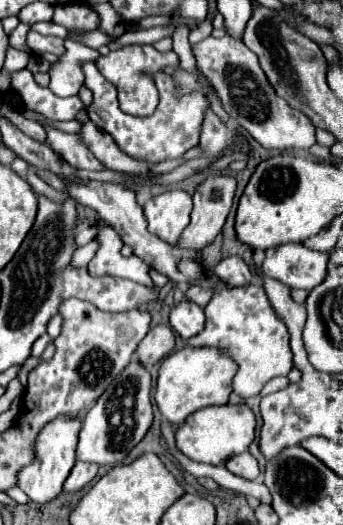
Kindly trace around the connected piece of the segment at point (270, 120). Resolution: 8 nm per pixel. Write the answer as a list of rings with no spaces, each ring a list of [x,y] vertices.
[[[224,35],[222,39],[208,37],[194,45],[192,51],[196,55],[198,69],[214,85],[214,91],[218,93],[224,111],[240,129],[248,131],[262,147],[284,151],[310,149],[316,143],[312,121],[298,109],[292,109],[282,97],[278,105],[278,95],[266,79],[258,57],[240,39],[232,39],[228,35]]]

